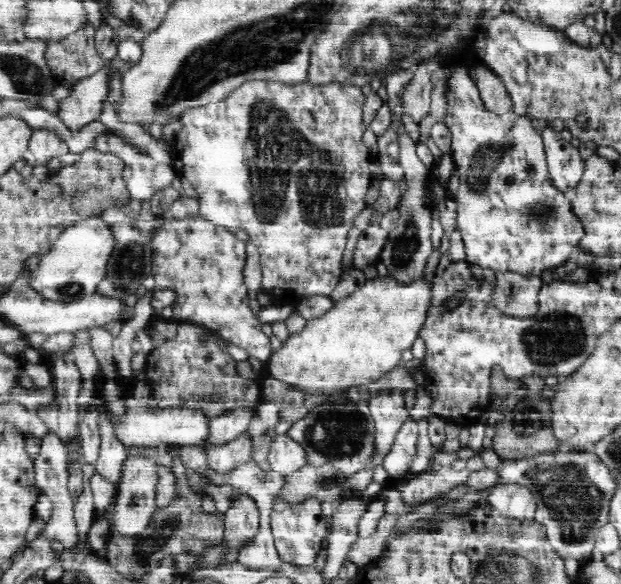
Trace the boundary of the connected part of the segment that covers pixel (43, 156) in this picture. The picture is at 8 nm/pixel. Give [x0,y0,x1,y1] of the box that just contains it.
[24,127,70,166]

